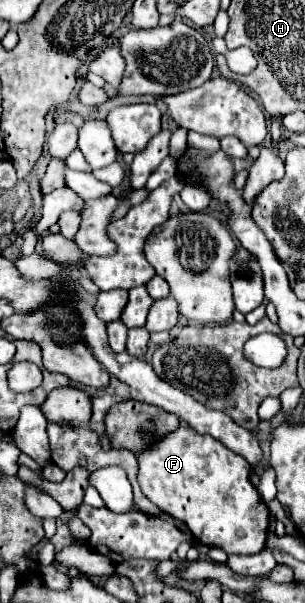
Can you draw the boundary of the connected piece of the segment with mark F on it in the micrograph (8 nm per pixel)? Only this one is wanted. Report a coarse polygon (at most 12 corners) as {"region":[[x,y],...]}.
{"region":[[179,426],[135,456],[143,494],[199,544],[265,548],[251,464]]}

